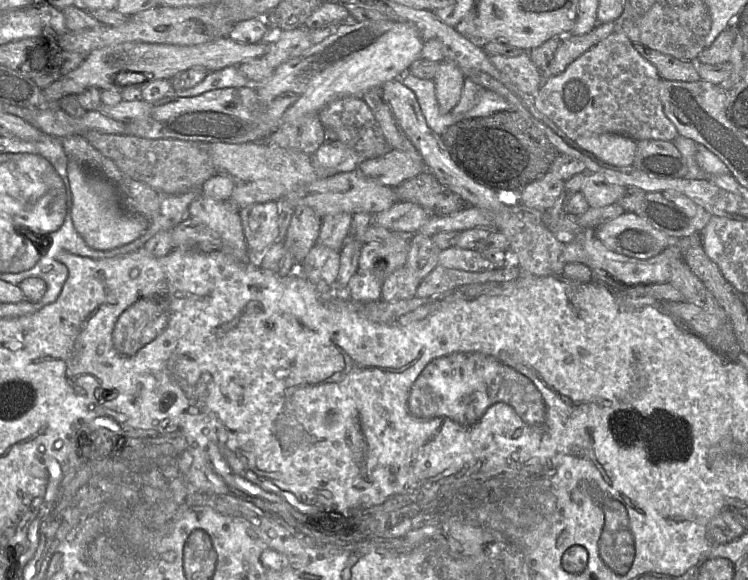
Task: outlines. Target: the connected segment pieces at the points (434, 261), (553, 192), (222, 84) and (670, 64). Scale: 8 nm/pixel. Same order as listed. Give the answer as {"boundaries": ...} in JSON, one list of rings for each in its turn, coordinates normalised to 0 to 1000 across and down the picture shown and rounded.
{"boundaries":[[[[556,402],[551,407],[540,459],[544,460],[559,483],[564,483],[586,457],[588,433],[575,407]]],[[[734,295],[726,307],[705,321],[695,334],[695,352],[711,362],[730,364],[749,338],[755,312]]],[[[305,114],[295,121],[279,124],[270,141],[257,152],[237,159],[233,159],[230,152],[230,164],[234,167],[261,167],[282,155],[307,150],[320,152],[332,145],[333,138],[321,124],[317,114]]],[[[846,74],[846,79],[856,95],[878,117],[884,136],[914,141],[932,141],[937,136],[924,105],[884,91],[857,74]]]]}

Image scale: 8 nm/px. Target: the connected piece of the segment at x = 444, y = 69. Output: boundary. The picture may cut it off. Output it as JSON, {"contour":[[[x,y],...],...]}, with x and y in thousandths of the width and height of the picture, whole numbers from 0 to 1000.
{"contour":[[[592,103],[579,140],[588,193],[591,197],[603,193],[616,169],[622,140],[619,124],[608,109]]]}

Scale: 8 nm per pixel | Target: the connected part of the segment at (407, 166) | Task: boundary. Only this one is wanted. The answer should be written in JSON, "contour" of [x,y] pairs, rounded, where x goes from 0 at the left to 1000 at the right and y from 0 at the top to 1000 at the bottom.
{"contour":[[[520,257],[508,271],[489,274],[477,290],[489,305],[524,324],[568,291],[566,278],[555,278],[545,264],[528,257]]]}

